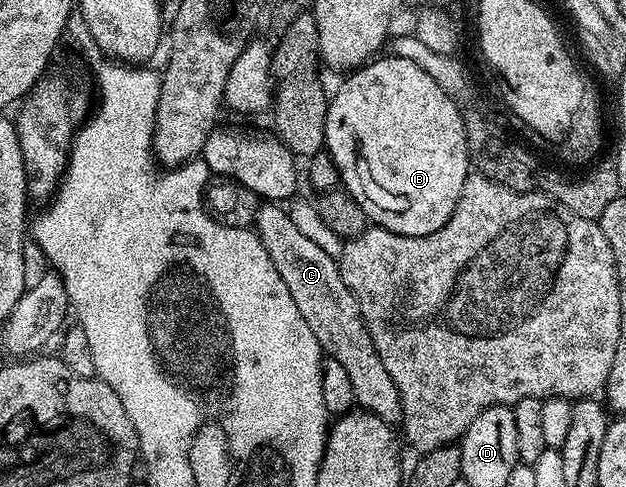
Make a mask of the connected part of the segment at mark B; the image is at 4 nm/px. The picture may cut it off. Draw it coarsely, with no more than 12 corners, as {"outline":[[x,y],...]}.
{"outline":[[414,60],[353,69],[324,149],[369,223],[438,232],[464,115]]}

